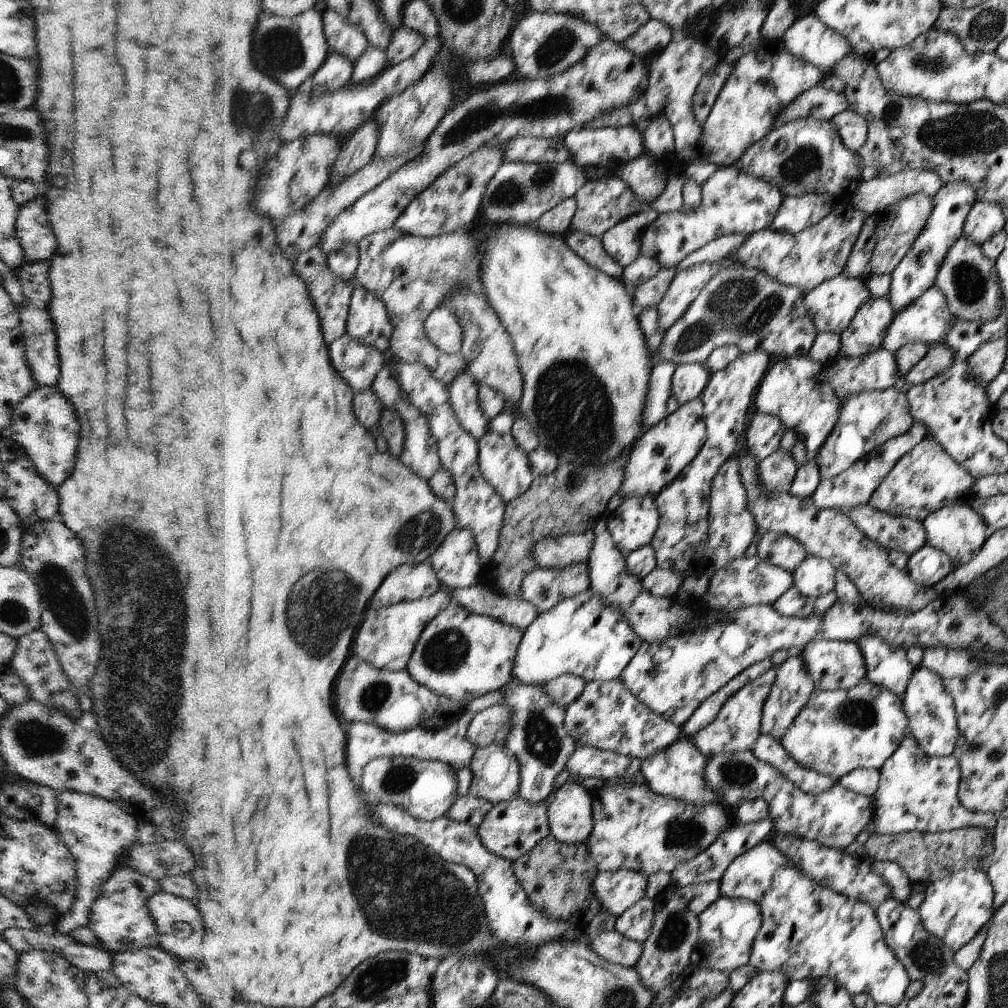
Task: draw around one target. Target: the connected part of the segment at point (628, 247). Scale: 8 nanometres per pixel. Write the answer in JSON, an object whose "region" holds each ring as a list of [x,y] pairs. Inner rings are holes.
{"region":[[[654,208],[638,212],[601,236],[604,248],[620,266],[631,265],[641,254],[641,238],[644,231],[655,222],[658,215]]]}

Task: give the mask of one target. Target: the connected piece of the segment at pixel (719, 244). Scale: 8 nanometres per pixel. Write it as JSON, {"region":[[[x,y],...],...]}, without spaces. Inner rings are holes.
{"region":[[[722,234],[722,236],[710,241],[702,249],[695,253],[688,254],[688,258],[684,258],[675,270],[684,270],[696,264],[710,264],[710,262],[718,262],[729,257],[733,252],[736,252],[750,234]]]}

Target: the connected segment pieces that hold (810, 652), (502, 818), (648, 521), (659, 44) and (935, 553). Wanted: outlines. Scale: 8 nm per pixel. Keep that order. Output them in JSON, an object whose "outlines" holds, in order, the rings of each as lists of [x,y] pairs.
{"outlines":[[[[814,640],[808,642],[800,653],[806,670],[816,691],[832,691],[836,689],[854,689],[867,676],[866,659],[859,643],[852,641]]],[[[518,798],[494,805],[478,827],[479,837],[483,840],[484,846],[492,854],[502,856],[512,862],[530,852],[550,833],[547,803],[548,801],[542,802],[542,804],[532,804]]],[[[651,496],[626,498],[622,506],[607,516],[614,544],[625,553],[648,546],[659,529],[658,504]]],[[[649,20],[638,32],[634,32],[628,40],[622,43],[624,48],[632,51],[632,54],[658,54],[662,49],[666,48],[671,42],[674,34],[670,28],[660,22],[660,20]]],[[[926,544],[910,554],[905,571],[918,586],[933,587],[942,582],[953,568],[947,552]]]]}

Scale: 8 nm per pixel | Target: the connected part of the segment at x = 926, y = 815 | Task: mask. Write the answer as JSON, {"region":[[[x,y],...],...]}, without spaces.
{"region":[[[908,732],[896,752],[879,769],[878,790],[872,800],[872,822],[865,835],[900,834],[904,832],[944,832],[961,828],[984,828],[994,843],[998,818],[988,812],[972,812],[960,802],[959,786],[962,775],[954,755],[947,757],[928,756]]]}

